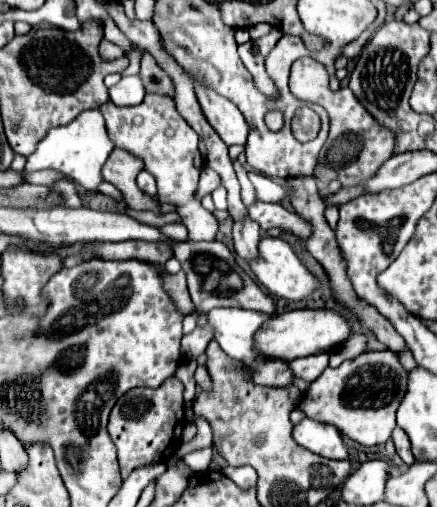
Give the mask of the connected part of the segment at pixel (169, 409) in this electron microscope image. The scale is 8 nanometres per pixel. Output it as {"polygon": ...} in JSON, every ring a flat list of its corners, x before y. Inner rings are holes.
{"polygon":[[167,378,159,388,133,388,117,400,111,410,107,432,117,448,117,460,121,478,127,478,133,470,165,462,179,446,185,426,183,408,183,384,177,378]]}

